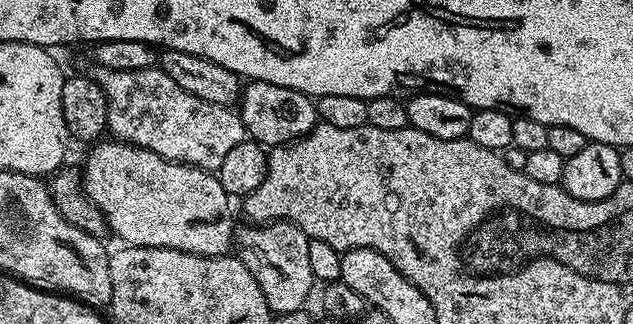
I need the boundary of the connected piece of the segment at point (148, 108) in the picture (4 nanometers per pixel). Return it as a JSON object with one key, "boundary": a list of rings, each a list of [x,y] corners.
{"boundary":[[[157,66],[135,71],[99,70],[96,78],[106,94],[106,125],[115,140],[147,147],[160,157],[211,173],[218,172],[224,156],[233,147],[247,142],[242,116],[237,110],[192,97],[192,93],[180,89],[180,85],[176,85],[176,81]]]}

